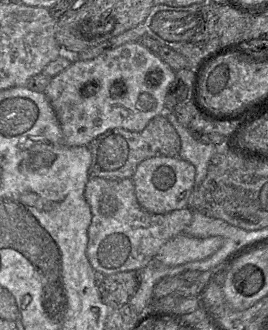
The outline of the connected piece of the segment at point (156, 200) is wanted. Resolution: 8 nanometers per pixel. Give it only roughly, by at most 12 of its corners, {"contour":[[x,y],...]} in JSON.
{"contour":[[179,156],[142,161],[139,205],[165,214],[188,206],[196,168]]}

